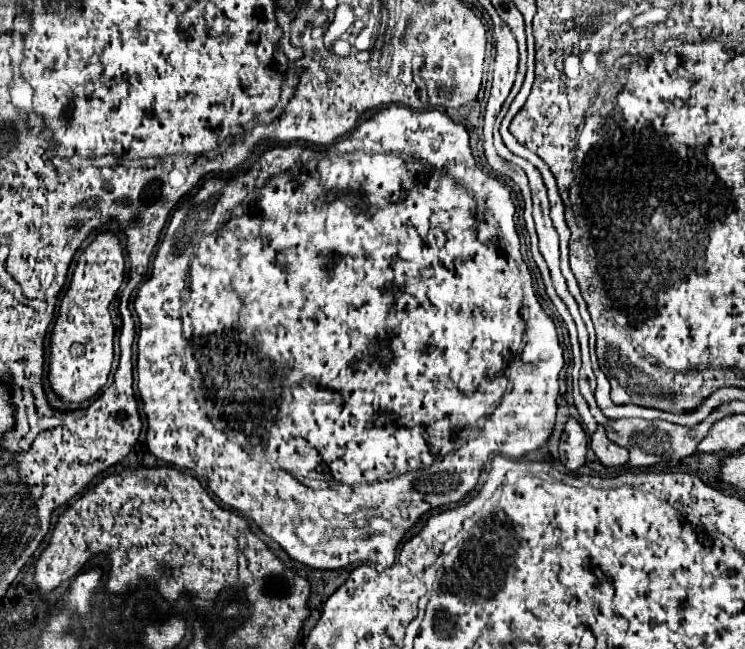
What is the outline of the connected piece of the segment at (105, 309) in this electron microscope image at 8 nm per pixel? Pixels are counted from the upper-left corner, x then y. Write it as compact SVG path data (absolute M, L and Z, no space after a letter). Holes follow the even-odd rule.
M111 232L99 234L79 256L71 286L61 300L59 318L51 334L51 364L49 382L65 406L81 404L95 396L107 382L113 362L113 322L109 306L123 282L123 250L119 238ZM73 346L81 346L81 354L73 352Z

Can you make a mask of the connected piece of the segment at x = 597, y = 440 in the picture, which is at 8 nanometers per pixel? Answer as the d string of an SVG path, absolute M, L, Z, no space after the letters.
M599 426L595 430L595 434L591 436L591 450L599 458L599 462L605 464L605 466L619 466L619 464L625 464L627 458L629 458L627 448L621 448L617 444L613 444L605 436L605 428L603 426Z

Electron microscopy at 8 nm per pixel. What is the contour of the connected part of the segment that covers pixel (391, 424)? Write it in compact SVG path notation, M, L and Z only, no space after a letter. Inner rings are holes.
M389 106L375 112L347 138L331 144L329 148L313 150L299 144L275 146L275 150L267 150L261 160L257 160L243 176L233 180L205 180L203 188L173 212L165 238L157 248L151 278L141 285L135 298L135 310L141 320L137 376L143 412L149 422L149 452L167 464L193 470L193 474L199 476L199 480L203 480L223 504L251 518L269 538L279 542L293 560L321 570L345 568L349 564L365 562L383 572L393 564L393 554L399 540L419 520L419 516L431 508L463 500L475 488L485 462L493 454L519 458L539 448L553 430L557 412L555 400L559 394L557 378L563 368L563 350L557 340L555 322L543 312L533 292L531 273L519 252L514 216L515 204L511 200L511 190L495 176L479 168L469 146L466 127L453 122L447 114L441 114L436 109L415 112L407 106ZM183 332L187 336L189 368L183 366ZM193 358L209 358L209 366L201 370L203 366L197 364L195 368ZM183 374L185 378L191 378L189 386L181 386L181 380L175 380ZM317 466L343 466L343 483L311 480L311 485L306 485L305 479L317 478Z

